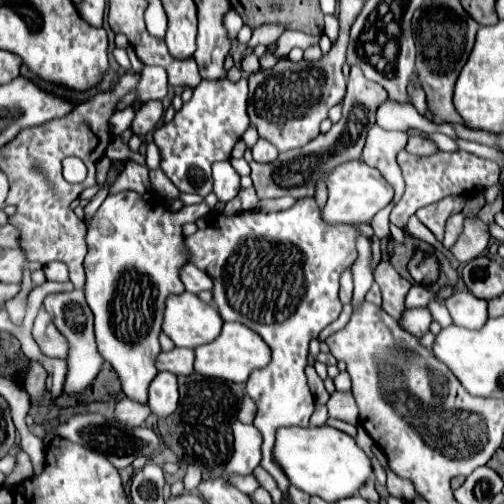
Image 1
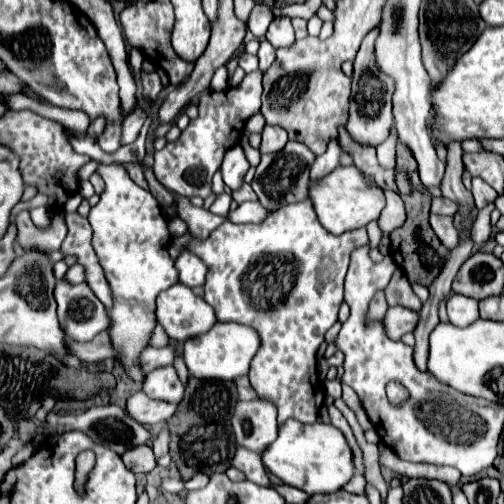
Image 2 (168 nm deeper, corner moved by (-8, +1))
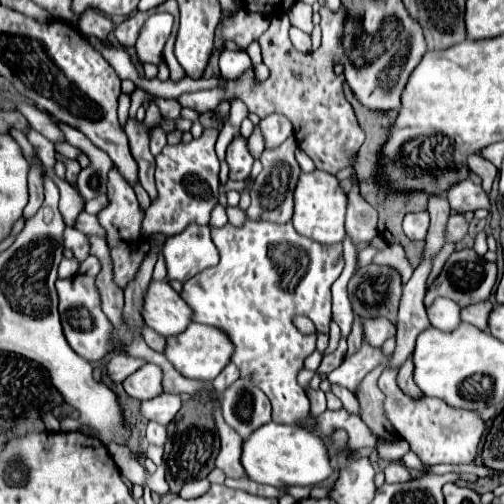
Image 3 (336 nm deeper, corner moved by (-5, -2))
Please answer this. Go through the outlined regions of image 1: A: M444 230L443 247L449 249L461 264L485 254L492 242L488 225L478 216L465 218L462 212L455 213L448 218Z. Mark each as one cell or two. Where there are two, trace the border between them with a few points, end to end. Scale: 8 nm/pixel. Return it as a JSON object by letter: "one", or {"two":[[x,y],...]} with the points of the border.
{"A":{"two":[[465,218],[461,232],[450,249]]}}

